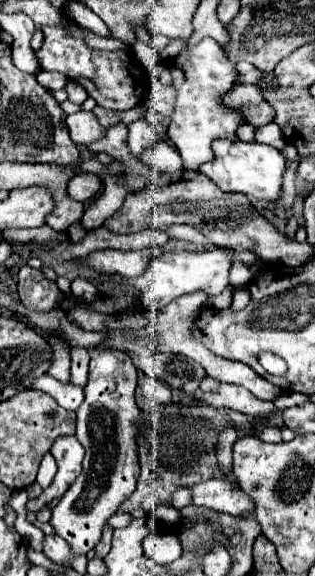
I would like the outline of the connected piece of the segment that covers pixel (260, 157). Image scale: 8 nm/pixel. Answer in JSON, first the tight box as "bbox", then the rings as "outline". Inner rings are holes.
{"bbox":[198,138,286,200],"outline":[[[218,138],[212,142],[214,160],[202,164],[198,170],[206,174],[216,186],[220,186],[226,192],[242,192],[250,198],[262,198],[262,200],[276,200],[278,192],[282,190],[282,174],[286,168],[286,158],[272,146],[260,144],[256,140],[244,142],[244,140],[224,140]]]}

